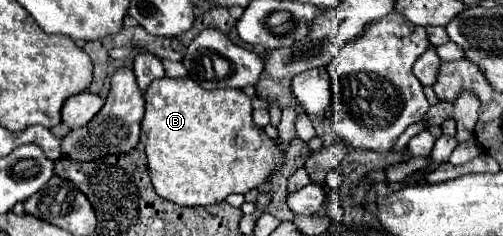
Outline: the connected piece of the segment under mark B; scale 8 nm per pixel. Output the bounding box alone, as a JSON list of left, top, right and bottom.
[140,78,282,206]

